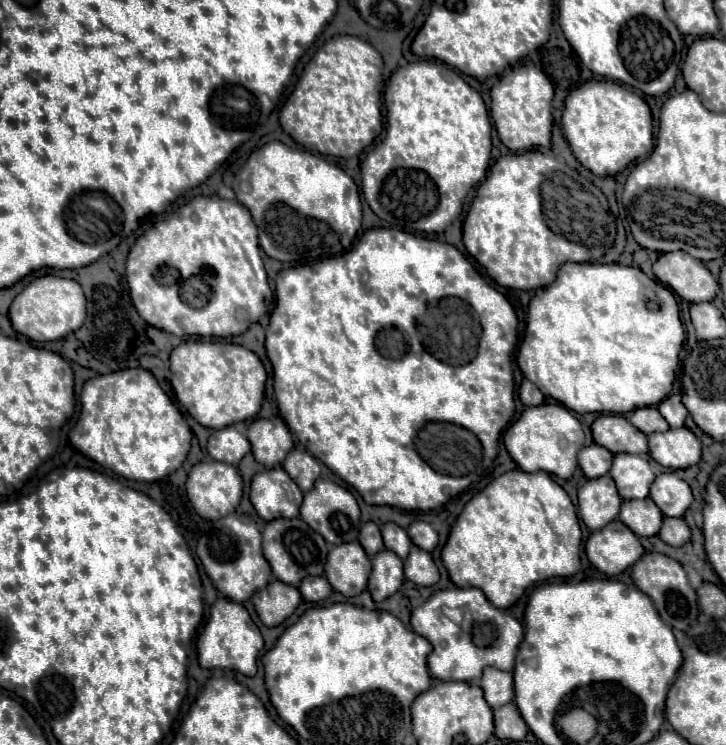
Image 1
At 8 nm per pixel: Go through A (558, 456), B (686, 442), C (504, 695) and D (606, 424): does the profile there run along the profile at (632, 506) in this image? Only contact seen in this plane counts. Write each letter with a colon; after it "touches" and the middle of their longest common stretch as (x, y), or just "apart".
A: apart
B: apart
C: apart
D: apart

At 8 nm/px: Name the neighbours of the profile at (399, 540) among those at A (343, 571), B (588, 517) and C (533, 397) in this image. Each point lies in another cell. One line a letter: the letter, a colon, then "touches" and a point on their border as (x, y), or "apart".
A: apart
B: apart
C: apart

